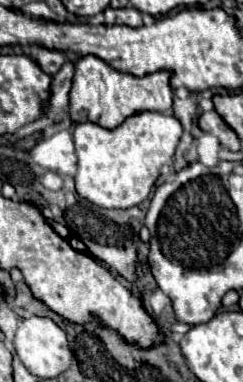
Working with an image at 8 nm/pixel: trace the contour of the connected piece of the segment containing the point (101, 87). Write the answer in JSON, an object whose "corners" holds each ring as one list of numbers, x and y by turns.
{"corners":[[95,55,81,57,75,65,73,89,69,93,71,101,71,119,75,123,93,121,105,129,115,129,129,115,141,111,159,111,165,115,173,113,173,87,171,87,171,71,155,71,143,77,135,77,131,73,123,73,113,69,109,63]]}

